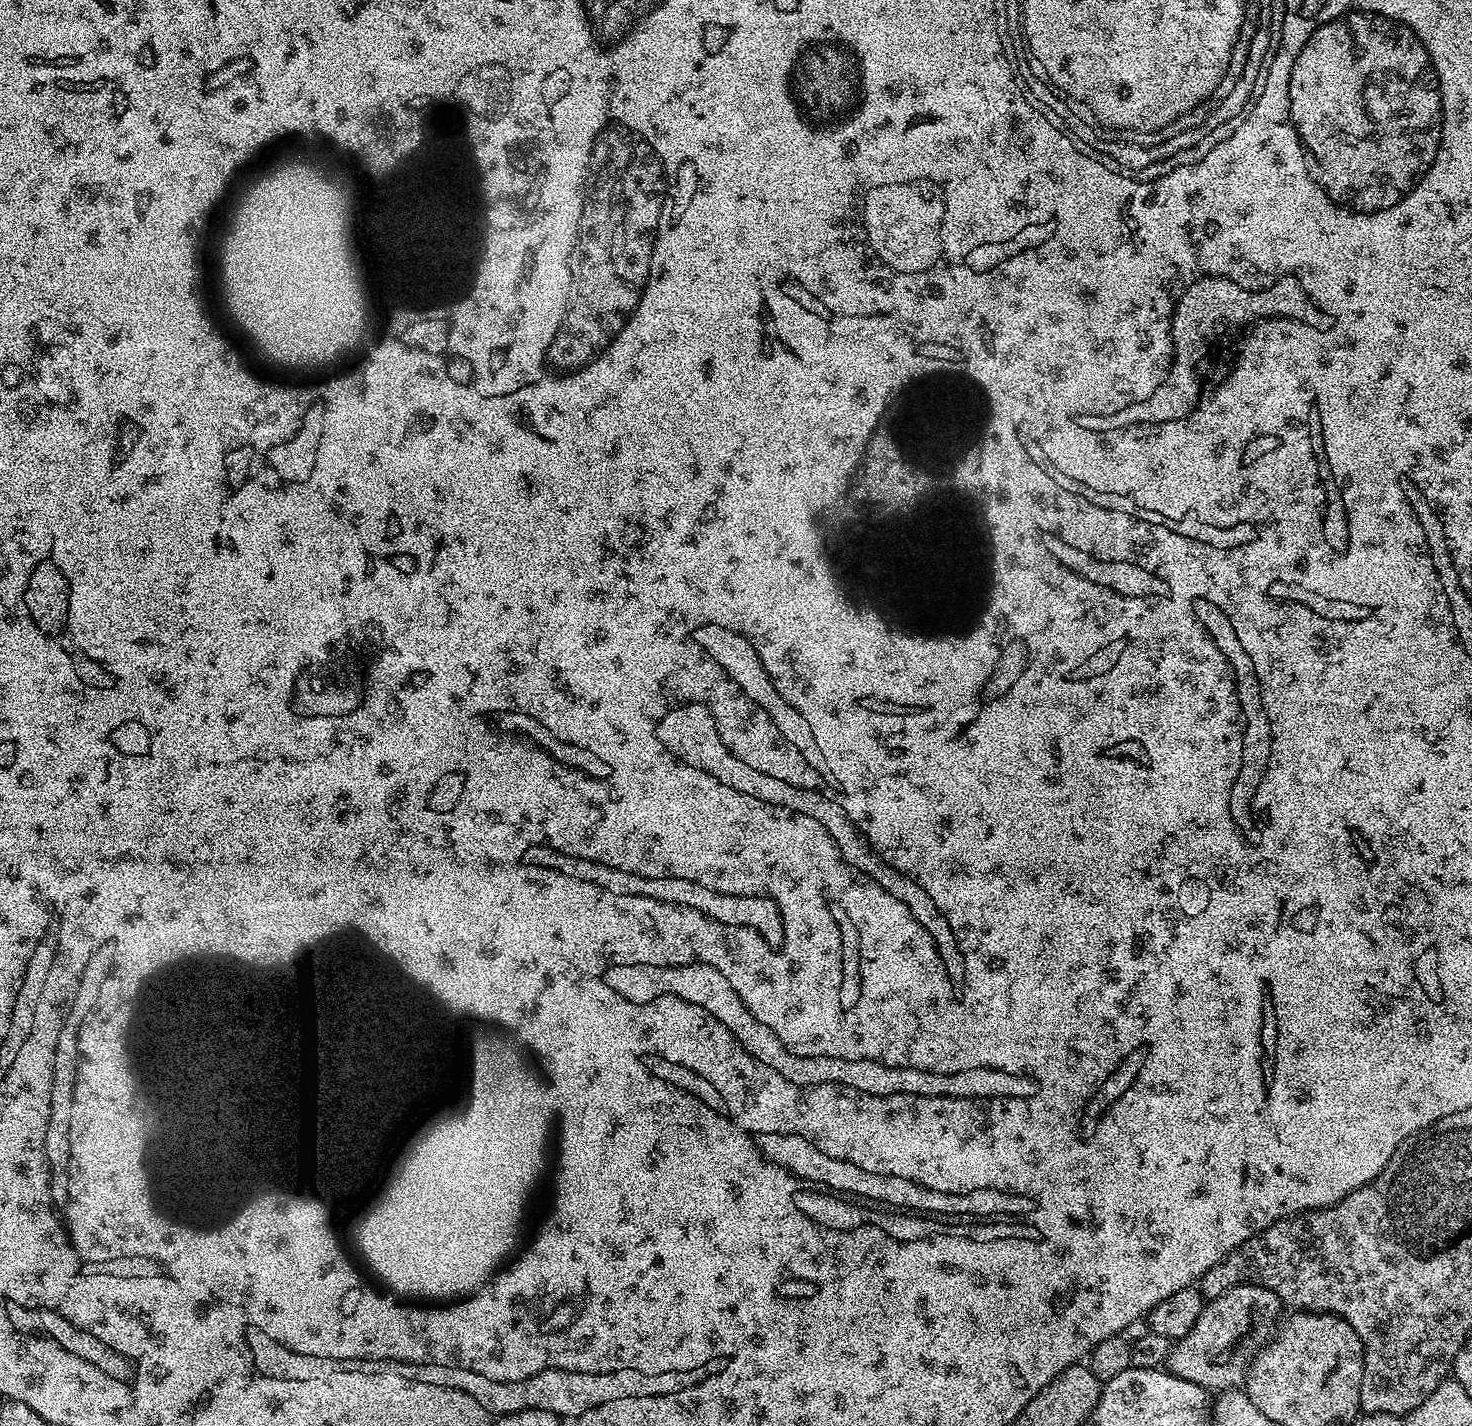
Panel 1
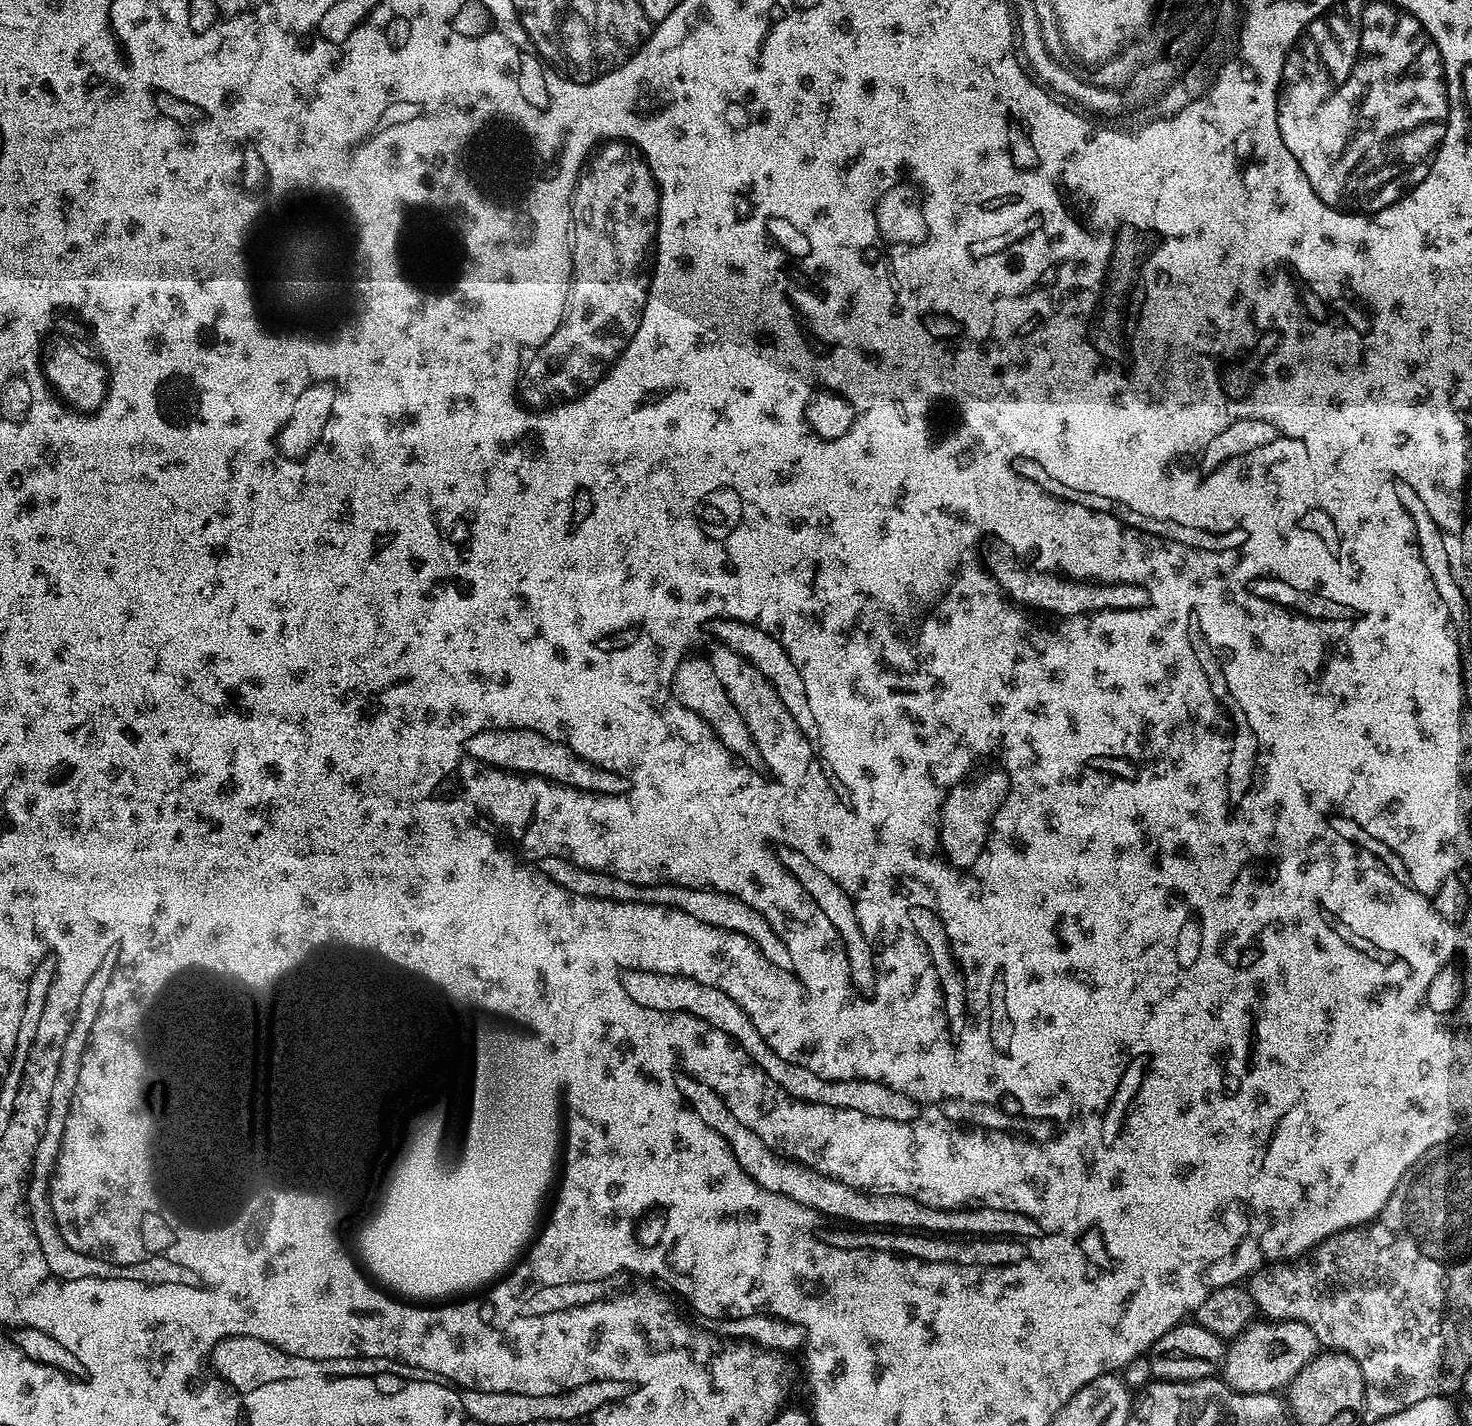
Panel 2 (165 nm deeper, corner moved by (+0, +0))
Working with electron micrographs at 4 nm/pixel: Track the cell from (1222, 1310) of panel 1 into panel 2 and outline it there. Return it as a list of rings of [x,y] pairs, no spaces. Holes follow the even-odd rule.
[[[1257,1319],[1227,1345],[1222,1365],[1222,1379],[1235,1392],[1279,1393],[1287,1389],[1300,1371],[1318,1355],[1314,1330],[1297,1320]]]

